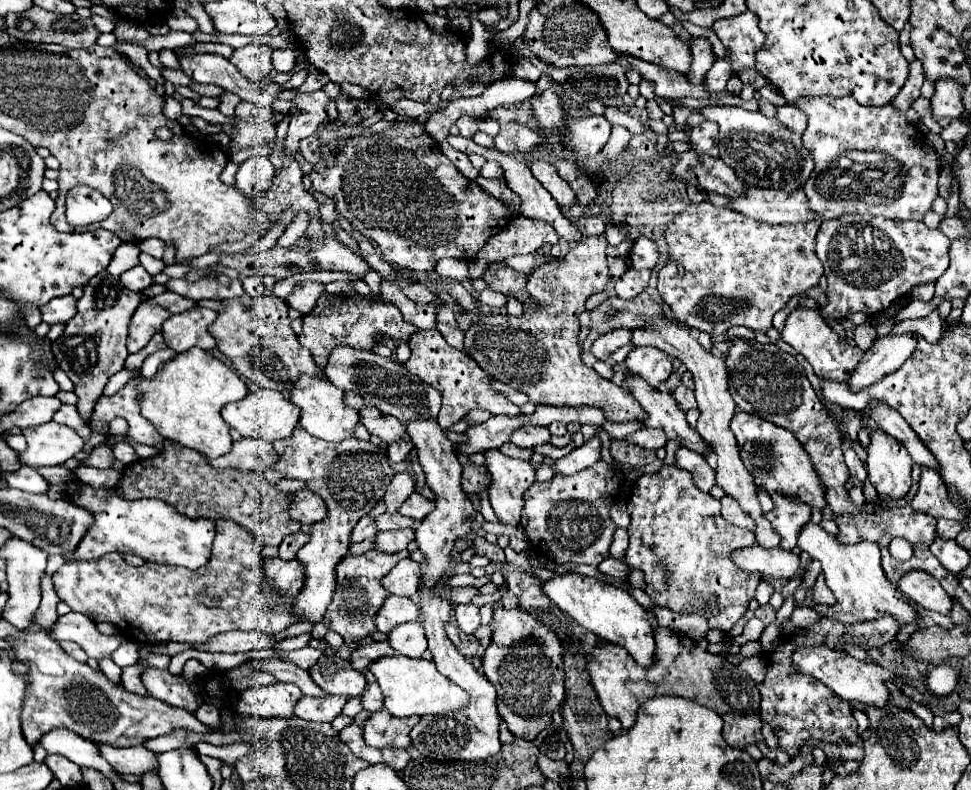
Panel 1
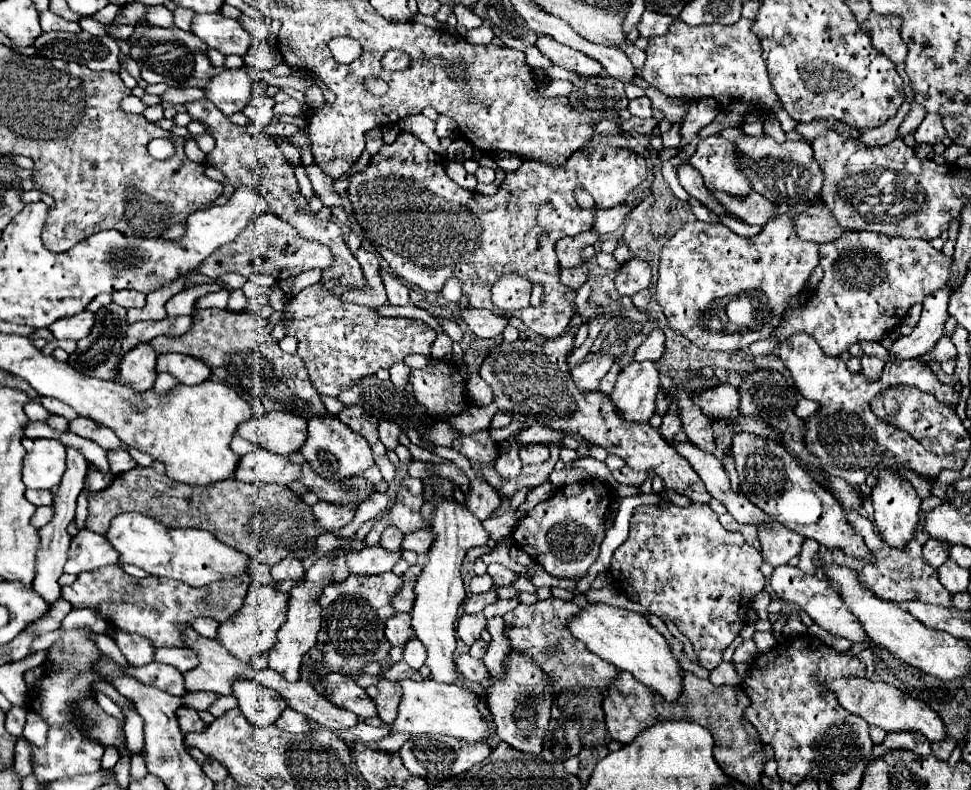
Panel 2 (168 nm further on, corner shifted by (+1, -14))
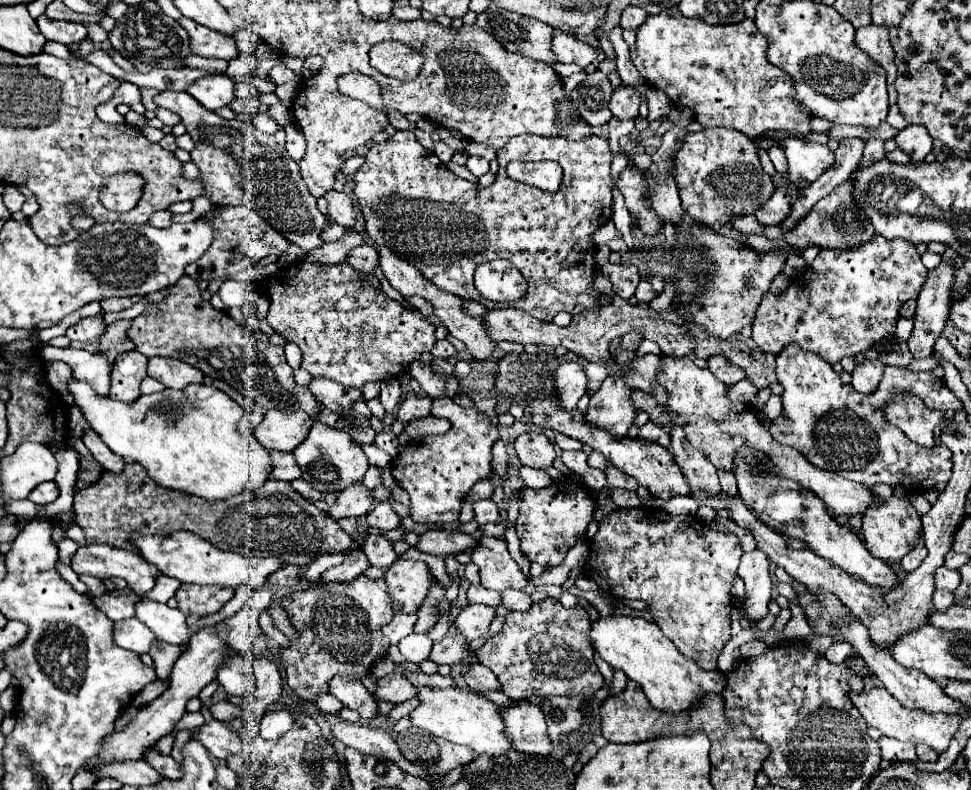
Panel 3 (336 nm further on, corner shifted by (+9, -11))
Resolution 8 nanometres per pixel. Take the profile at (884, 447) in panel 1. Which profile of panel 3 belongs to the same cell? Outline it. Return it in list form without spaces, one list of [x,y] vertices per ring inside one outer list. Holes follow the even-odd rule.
[[[890,496],[890,498],[880,498],[876,504],[870,504],[870,510],[864,512],[864,524],[862,524],[862,534],[866,540],[866,548],[872,556],[894,564],[900,562],[902,556],[906,556],[920,540],[920,514],[916,508],[902,496]]]

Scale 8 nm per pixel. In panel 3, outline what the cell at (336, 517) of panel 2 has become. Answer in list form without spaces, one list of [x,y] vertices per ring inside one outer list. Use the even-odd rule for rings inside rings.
[[[350,486],[346,490],[340,492],[338,500],[330,506],[328,514],[334,520],[342,520],[342,518],[360,518],[366,516],[370,512],[374,504],[374,498],[370,496],[370,490],[364,486]]]

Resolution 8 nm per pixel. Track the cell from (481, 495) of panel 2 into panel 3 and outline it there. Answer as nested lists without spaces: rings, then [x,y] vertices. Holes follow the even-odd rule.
[[[484,498],[472,504],[474,506],[474,520],[478,524],[486,524],[486,522],[498,522],[500,520],[500,512],[498,506],[492,498]]]

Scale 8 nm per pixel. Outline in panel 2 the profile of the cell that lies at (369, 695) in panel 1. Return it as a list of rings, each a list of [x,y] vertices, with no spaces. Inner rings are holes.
[[[382,679],[378,685],[368,687],[366,693],[374,699],[374,703],[378,707],[378,717],[384,723],[392,723],[398,715],[398,703],[400,703],[400,697],[402,697],[400,683]]]

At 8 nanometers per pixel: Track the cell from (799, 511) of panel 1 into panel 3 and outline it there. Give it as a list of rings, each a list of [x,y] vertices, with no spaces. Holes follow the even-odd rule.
[[[756,548],[754,552],[746,552],[738,566],[738,574],[746,584],[744,594],[744,614],[748,620],[760,620],[768,614],[768,602],[772,594],[772,576],[770,576],[770,560],[766,552]]]

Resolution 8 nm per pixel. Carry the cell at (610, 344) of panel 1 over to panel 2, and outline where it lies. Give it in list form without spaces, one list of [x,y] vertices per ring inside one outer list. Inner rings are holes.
[[[596,355],[594,359],[576,365],[570,373],[572,373],[572,379],[574,379],[578,391],[584,393],[584,395],[588,391],[598,391],[600,379],[608,373],[608,369],[612,367],[612,363],[614,363],[612,357],[608,357],[608,355]]]

